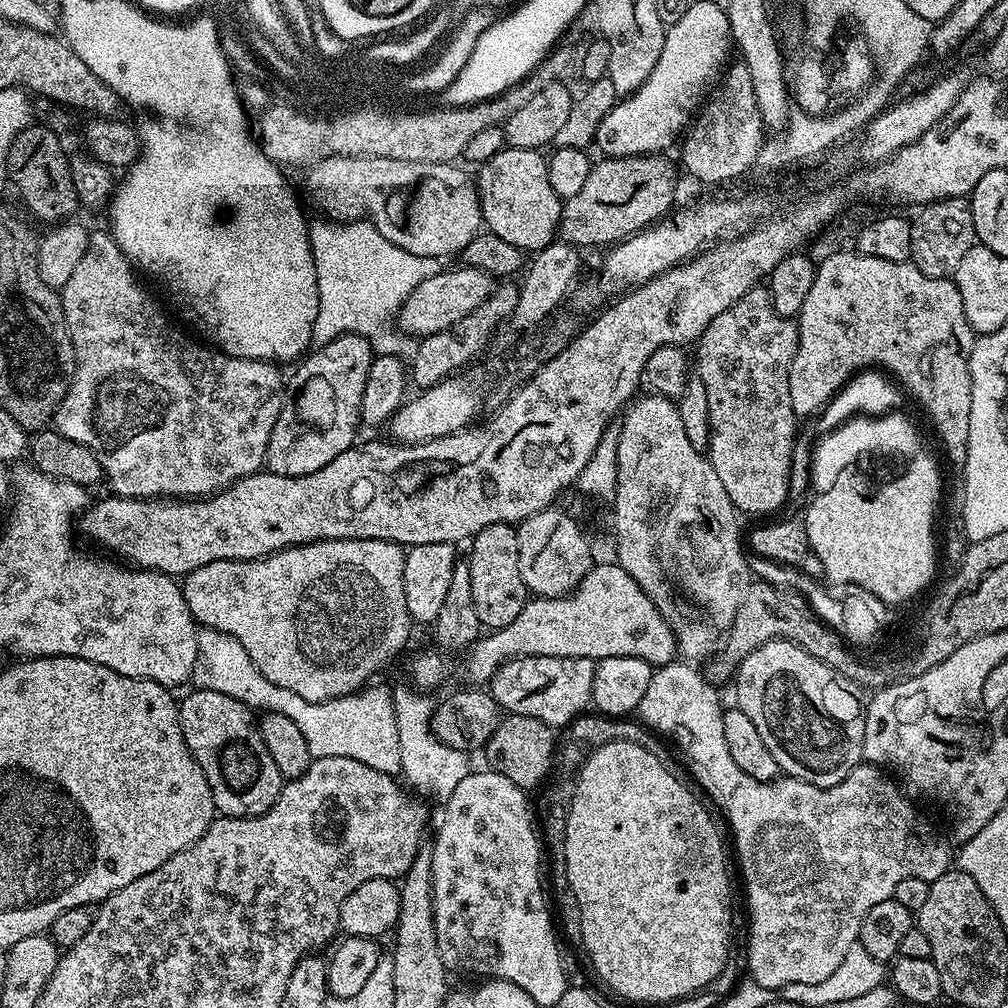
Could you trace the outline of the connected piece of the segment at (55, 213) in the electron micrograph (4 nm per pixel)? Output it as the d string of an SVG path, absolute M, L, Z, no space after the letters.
M38 123L21 130L9 146L7 179L11 187L20 191L24 204L48 226L67 221L81 207L76 187L72 181L70 156L64 153L61 137Z

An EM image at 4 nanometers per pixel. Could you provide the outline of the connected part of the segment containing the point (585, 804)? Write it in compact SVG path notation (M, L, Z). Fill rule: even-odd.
M615 740L606 746L602 746L596 751L591 758L584 763L584 767L580 769L574 780L574 791L572 792L572 802L569 806L569 816L565 828L565 872L564 876L568 884L572 887L572 896L576 899L576 904L580 907L580 932L584 935L584 948L588 951L588 956L592 959L592 968L617 992L620 996L625 996L628 1000L641 1000L644 1004L664 1004L674 1000L682 1000L685 996L692 995L700 989L707 986L711 980L718 978L718 974L722 970L722 966L728 957L730 941L728 941L728 864L724 861L724 844L720 841L720 832L716 829L716 824L712 821L712 816L706 809L700 805L701 797L695 791L691 792L682 781L676 777L677 773L664 765L661 760L654 758L654 754L650 750L646 750L642 746L638 746L634 742L626 742L625 740Z

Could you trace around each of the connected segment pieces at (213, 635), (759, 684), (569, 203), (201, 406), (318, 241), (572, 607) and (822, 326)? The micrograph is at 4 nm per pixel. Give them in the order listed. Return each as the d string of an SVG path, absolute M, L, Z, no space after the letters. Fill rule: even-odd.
M201 627L196 633L196 641L198 655L196 669L192 672L196 688L226 694L242 702L247 708L261 713L281 712L286 718L290 718L290 722L298 722L298 730L302 730L313 760L353 758L380 773L399 775L401 759L398 749L398 722L392 705L392 694L387 687L368 686L351 696L341 696L339 700L311 704L306 702L306 698L294 694L294 690L274 686L274 682L261 674L254 662L250 662L250 654L242 650L242 642L238 642L230 634L219 632L216 628Z
M771 640L754 649L740 663L734 673L736 684L735 707L740 708L754 722L766 750L778 762L780 772L802 782L810 782L819 788L829 788L846 778L861 763L864 755L864 710L865 705L855 696L854 685L842 674L830 670L818 658L791 640Z
M653 154L597 159L582 190L574 198L563 201L559 239L581 250L595 244L615 246L669 215L671 204L676 200L676 168L668 158L664 154Z
M94 232L89 237L88 248L74 269L73 275L60 290L63 302L64 317L67 330L70 334L71 344L75 352L75 374L72 376L72 385L56 407L54 417L55 431L61 432L70 442L78 442L86 446L98 458L106 477L106 484L115 495L139 500L155 500L157 498L203 498L222 492L225 488L252 476L255 472L265 467L268 458L268 443L270 434L280 417L280 411L286 399L286 380L280 377L280 372L275 363L266 360L247 360L237 356L228 356L225 352L213 350L211 347L203 348L202 345L190 340L180 331L174 330L170 336L166 318L161 306L153 296L142 286L138 280L139 275L132 262L125 258L124 252L113 237Z
M327 219L312 220L308 237L314 254L314 266L318 278L318 318L314 322L313 345L319 346L334 342L334 338L345 336L351 332L357 334L373 334L388 319L399 313L402 303L400 292L400 271L404 268L406 254L398 246L394 246L367 219L347 222L329 222Z
M615 562L609 564L597 563L582 578L570 595L558 600L532 598L525 603L523 610L510 622L510 626L497 628L481 635L480 639L468 649L464 668L472 680L491 681L492 675L500 669L507 660L515 660L517 656L569 656L570 658L590 658L605 660L619 656L633 656L645 660L647 664L659 666L673 663L677 659L678 649L676 639L670 626L662 618L662 614L650 602L648 595L626 574L626 570Z
M837 250L819 261L814 286L802 302L798 327L798 350L790 366L790 406L797 418L815 417L853 376L865 370L883 370L924 407L949 458L956 466L963 465L970 434L972 383L968 359L974 333L966 322L955 279L927 276L911 262L886 262L886 258L870 258L855 250Z

